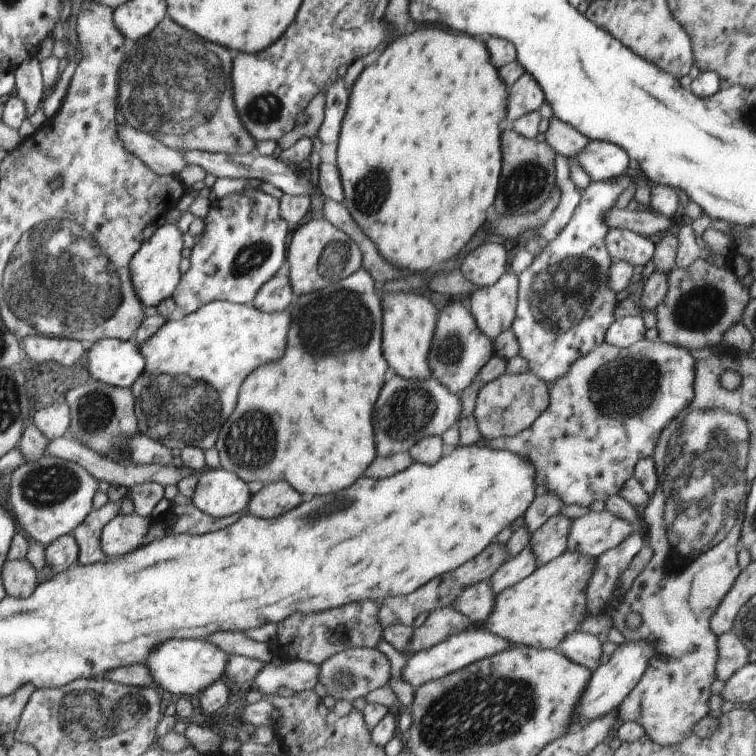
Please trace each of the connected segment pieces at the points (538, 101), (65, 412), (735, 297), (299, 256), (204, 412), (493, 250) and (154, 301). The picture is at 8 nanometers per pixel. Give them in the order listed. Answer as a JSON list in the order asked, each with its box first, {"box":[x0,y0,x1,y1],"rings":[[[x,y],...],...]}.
[{"box":[507,71,545,122],"rings":[[[524,71],[522,76],[507,90],[507,114],[510,122],[518,120],[521,116],[532,111],[538,111],[544,104],[545,94],[537,80],[529,73]]]},{"box":[33,399,70,440],"rings":[[[61,399],[50,400],[50,403],[36,411],[33,417],[33,425],[48,440],[69,435],[70,423],[70,407]]]},{"box":[655,259,751,351],"rings":[[[705,259],[695,260],[688,268],[675,266],[668,275],[668,292],[666,292],[664,300],[655,308],[656,328],[660,340],[687,351],[708,347],[709,345],[718,345],[723,340],[724,332],[730,326],[742,321],[744,308],[751,300],[749,288],[742,286],[740,281],[735,271],[727,270],[725,267],[718,268]]]},{"box":[286,218,362,296],"rings":[[[313,218],[306,224],[297,226],[290,235],[292,240],[288,246],[286,262],[294,296],[318,292],[330,286],[334,280],[342,280],[346,276],[353,275],[362,267],[362,252],[358,244],[324,218]]]},{"box":[130,301,290,451],"rings":[[[212,301],[187,315],[177,315],[165,322],[148,340],[137,345],[146,366],[130,390],[134,396],[134,412],[138,433],[156,440],[170,449],[186,445],[203,451],[216,444],[224,422],[236,408],[238,392],[248,374],[262,364],[276,362],[284,356],[288,344],[290,312],[260,312],[253,304]]]},{"box":[459,242,508,288],"rings":[[[486,242],[470,251],[459,269],[478,288],[492,286],[508,270],[508,251],[498,242]]]},{"box":[130,220,187,306],"rings":[[[178,220],[166,221],[143,243],[130,261],[131,280],[143,306],[158,306],[176,290],[181,277],[178,266],[185,252],[187,251],[184,249],[182,233],[178,229]]]}]

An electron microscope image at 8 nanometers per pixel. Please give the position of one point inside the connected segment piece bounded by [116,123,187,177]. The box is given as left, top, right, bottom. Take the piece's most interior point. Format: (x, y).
(163, 160)

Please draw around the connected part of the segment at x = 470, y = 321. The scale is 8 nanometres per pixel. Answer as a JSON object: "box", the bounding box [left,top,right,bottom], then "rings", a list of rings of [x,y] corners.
{"box":[428,302,495,394],"rings":[[[460,302],[444,306],[438,312],[432,346],[428,352],[428,366],[432,379],[444,384],[452,394],[460,394],[470,386],[482,366],[495,354],[493,340],[478,328],[474,316]]]}

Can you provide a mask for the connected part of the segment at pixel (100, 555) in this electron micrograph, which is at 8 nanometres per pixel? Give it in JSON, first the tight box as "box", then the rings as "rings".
{"box":[73,501,120,565],"rings":[[[108,501],[97,510],[92,510],[84,522],[74,530],[73,535],[79,546],[78,563],[82,565],[102,562],[107,556],[101,549],[102,529],[110,520],[116,518],[120,511],[120,503]]]}

